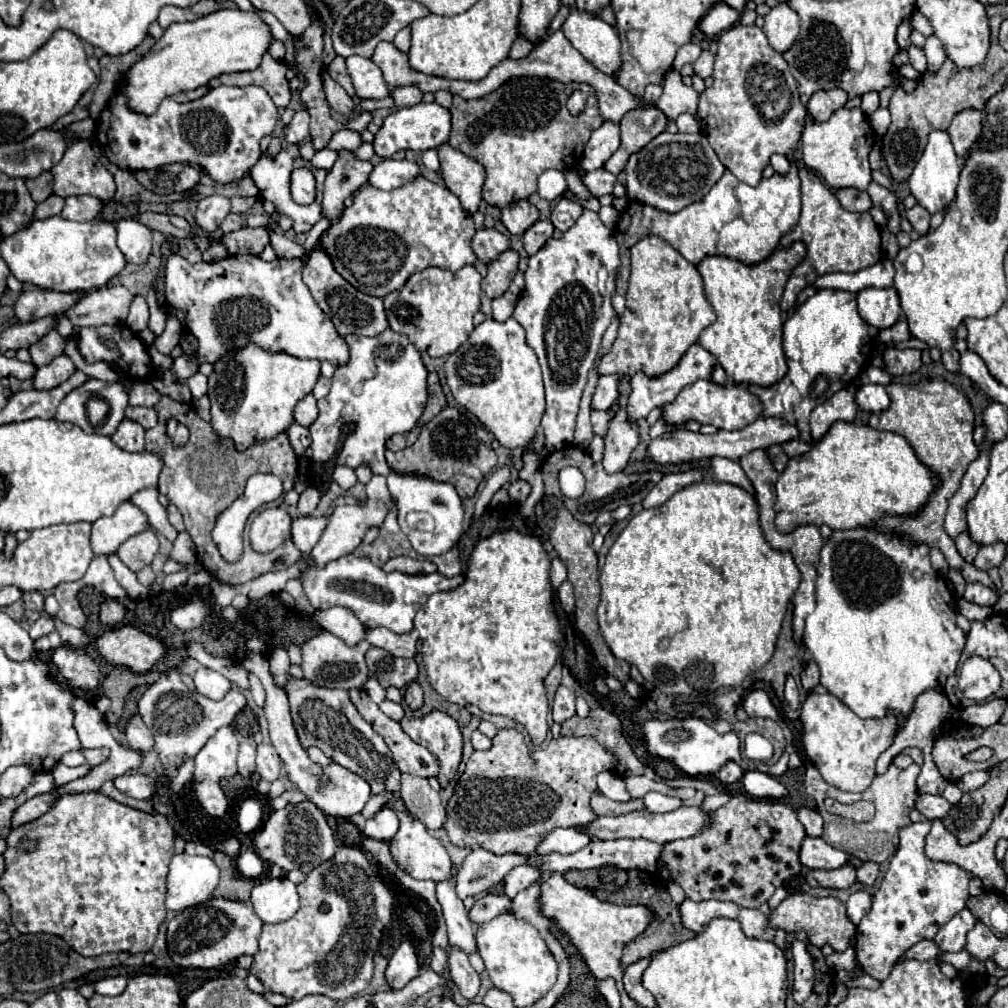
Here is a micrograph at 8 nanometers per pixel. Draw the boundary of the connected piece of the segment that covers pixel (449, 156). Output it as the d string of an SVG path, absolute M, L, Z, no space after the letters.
M442 144L438 148L438 156L440 176L446 188L460 198L466 212L478 212L478 206L482 202L482 186L486 180L484 166L464 152L452 148L450 144Z

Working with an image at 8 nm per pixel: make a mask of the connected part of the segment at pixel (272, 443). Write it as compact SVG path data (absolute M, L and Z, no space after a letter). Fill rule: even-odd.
M162 396L158 400L158 404L154 406L154 410L158 412L158 424L150 430L146 430L146 450L148 452L158 452L164 460L164 468L162 468L162 476L158 482L160 492L176 504L176 508L180 510L180 514L184 516L184 524L186 530L190 532L194 544L196 544L196 556L200 560L200 564L220 582L232 584L232 586L240 586L246 584L266 572L276 572L276 570L284 570L290 568L292 564L296 564L302 558L302 552L298 552L298 548L294 546L294 542L288 538L282 546L278 546L272 552L260 554L254 552L250 546L248 536L244 536L244 554L236 564L228 564L220 554L218 548L212 542L212 528L216 524L216 518L236 500L242 496L244 488L246 488L246 480L257 472L271 473L284 484L284 492L290 492L294 488L294 476L290 476L288 472L296 472L298 476L298 458L288 442L286 432L280 432L278 436L270 438L270 440L260 440L254 442L252 446L248 446L246 450L236 450L234 442L230 438L220 438L214 434L212 426L208 422L204 422L192 404L184 404L184 402L176 402L168 396ZM168 420L178 420L182 422L188 430L190 430L190 440L186 446L182 448L174 448L172 440L166 432L166 422ZM282 556L284 562L276 564L274 560Z

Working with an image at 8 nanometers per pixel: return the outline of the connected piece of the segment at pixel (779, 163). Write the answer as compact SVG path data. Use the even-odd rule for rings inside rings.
M774 154L774 156L770 158L770 166L774 168L774 172L786 174L786 172L790 170L790 160L788 160L788 156L784 156L784 154Z

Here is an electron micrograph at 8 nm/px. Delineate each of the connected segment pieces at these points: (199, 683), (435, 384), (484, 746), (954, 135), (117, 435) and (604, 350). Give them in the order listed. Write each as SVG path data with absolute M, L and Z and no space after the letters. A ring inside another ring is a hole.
M200 668L194 674L194 684L202 696L208 696L212 700L222 700L232 688L232 682L228 678L210 668Z
M430 372L430 374L428 374L428 402L426 402L426 410L424 410L424 414L422 414L422 420L418 422L416 432L418 432L430 418L434 418L444 406L446 406L446 396L444 396L444 392L442 392L440 378L438 378L436 372Z
M474 730L474 734L472 734L472 746L474 746L474 750L490 750L492 748L492 740L488 736L484 736L482 732Z
M962 110L954 116L952 124L948 126L948 134L952 138L954 150L956 154L962 158L968 148L974 144L974 140L978 140L978 116L982 116L980 110Z
M124 418L118 426L118 430L112 434L112 440L122 450L142 452L144 450L144 428L138 422Z
M615 315L613 320L611 321L611 324L609 325L606 332L604 333L600 350L598 352L598 355L600 357L604 356L604 354L607 354L610 351L610 348L612 347L612 344L614 343L617 337L618 327L619 327L618 319L619 319L618 316Z

